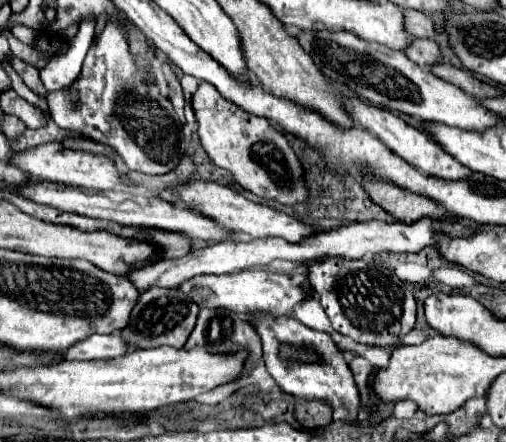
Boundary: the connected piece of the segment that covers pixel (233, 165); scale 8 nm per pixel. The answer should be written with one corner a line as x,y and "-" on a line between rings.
201,84
195,92
193,110
199,122
199,142
203,150
215,166
229,170
241,188
285,206
307,202
309,186
305,182
305,170
299,166
299,158
287,138
273,128
269,120
245,112
237,104
225,100
217,88
207,84

